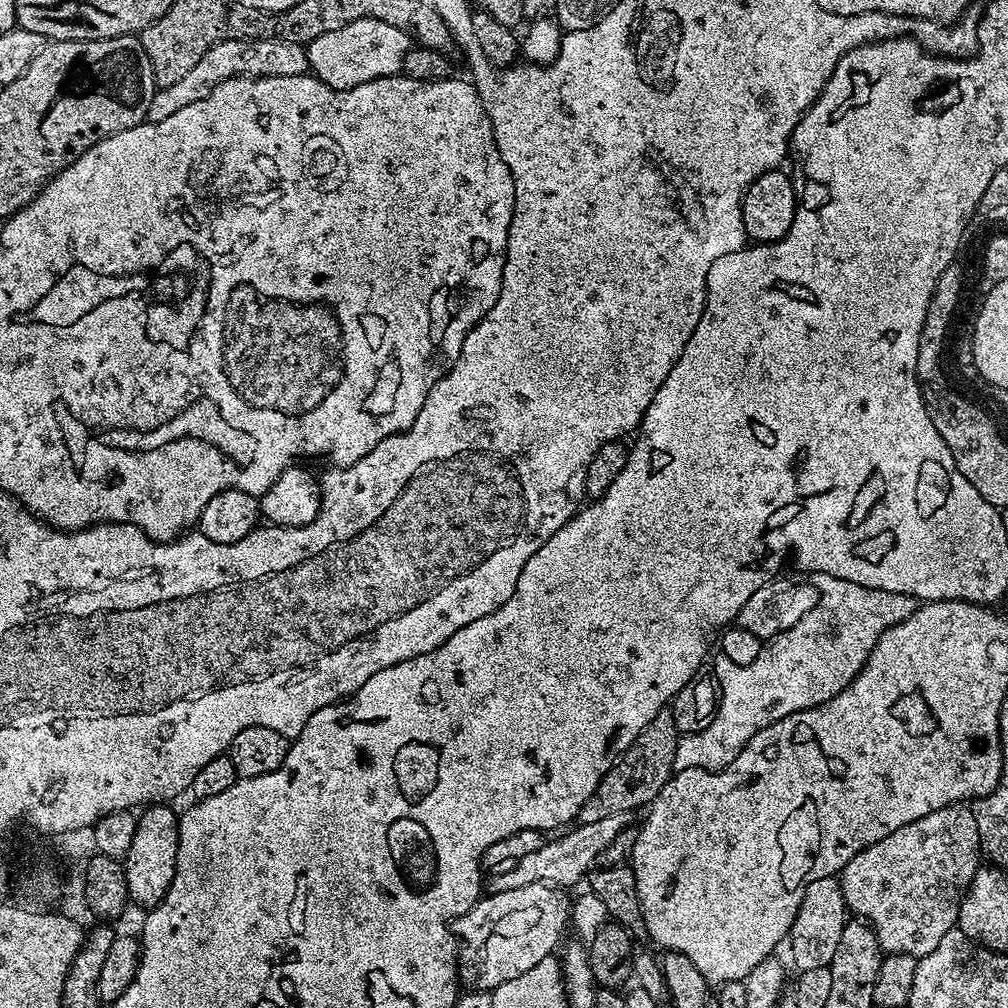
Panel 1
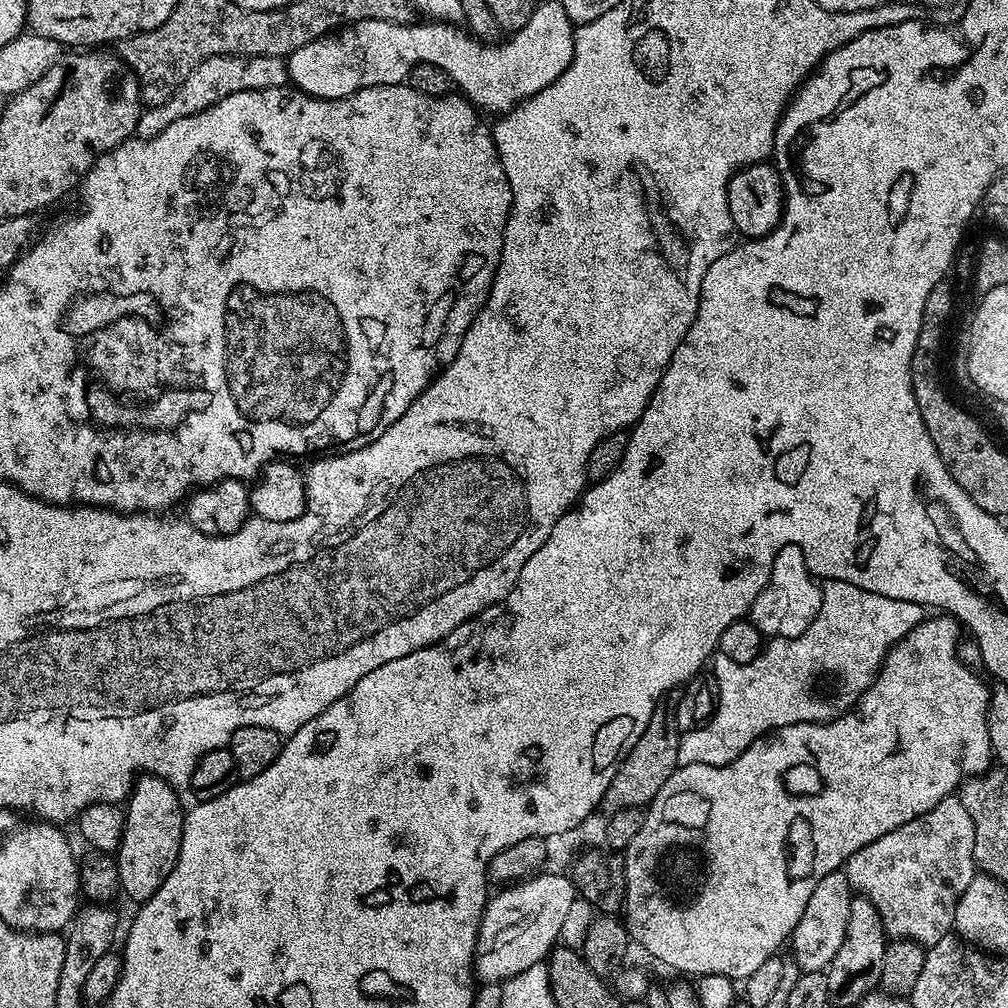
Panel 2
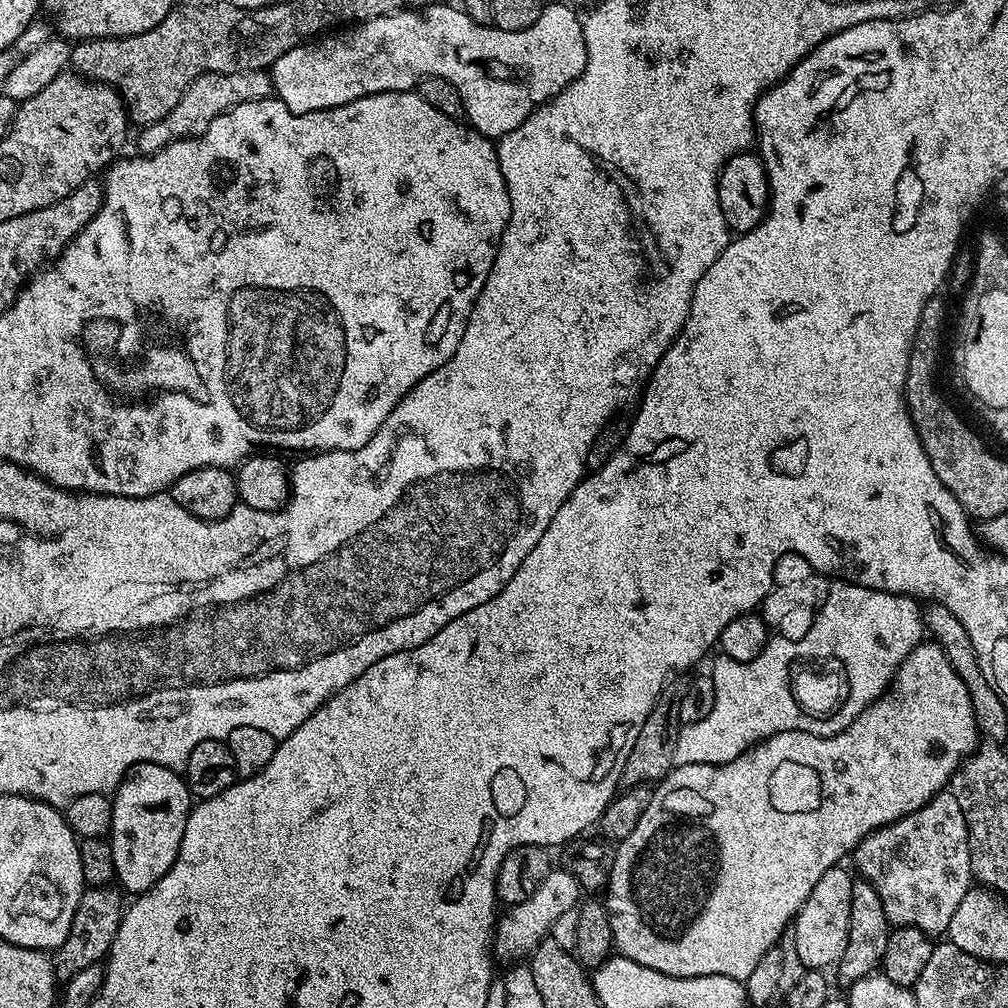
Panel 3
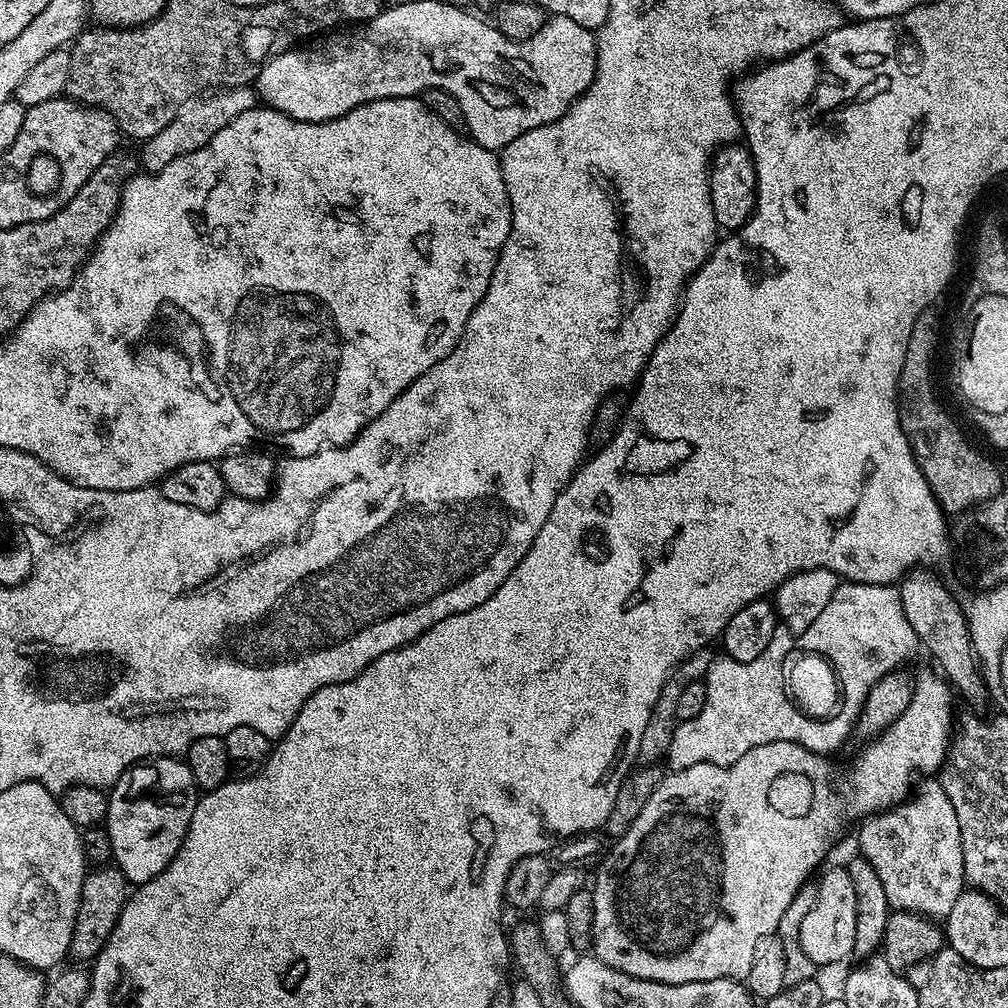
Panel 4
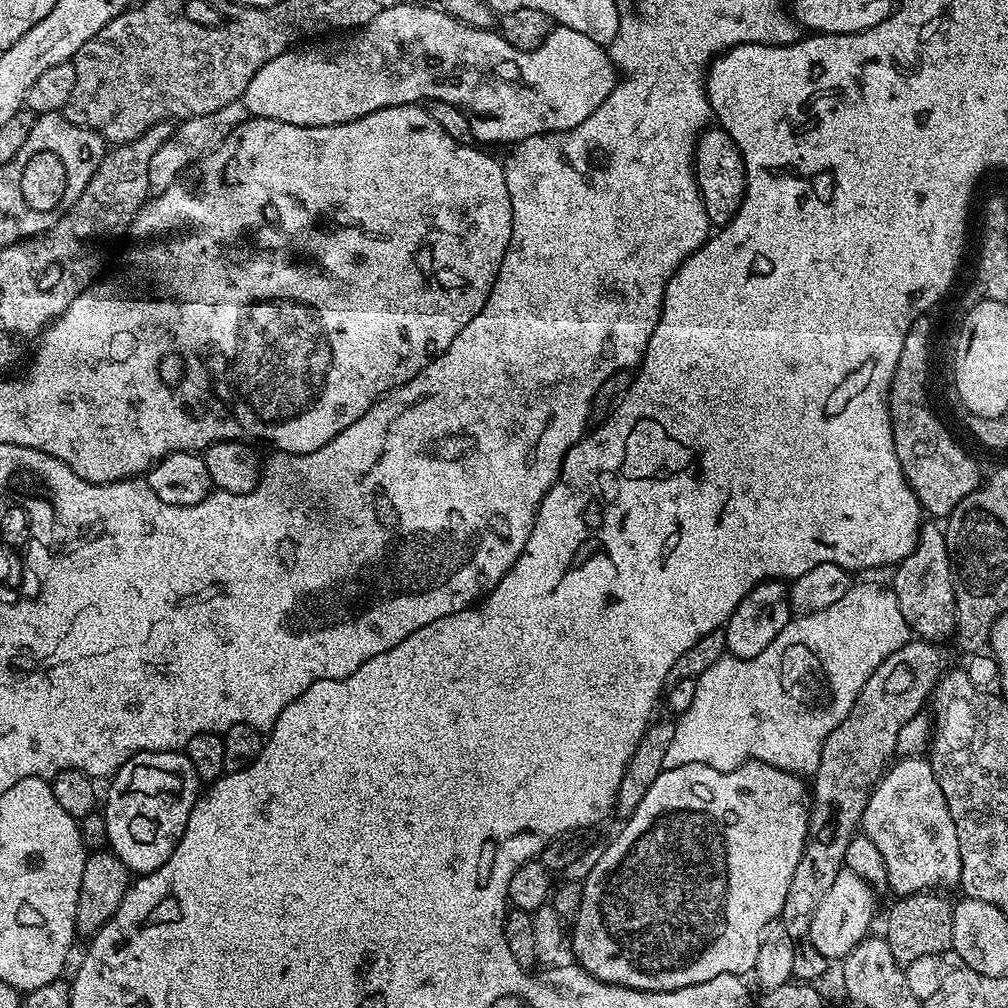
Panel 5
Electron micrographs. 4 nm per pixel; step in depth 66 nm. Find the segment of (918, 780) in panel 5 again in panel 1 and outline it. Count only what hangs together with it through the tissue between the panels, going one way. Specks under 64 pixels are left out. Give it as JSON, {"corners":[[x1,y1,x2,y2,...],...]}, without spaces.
{"corners":[[963,803,947,804,942,810,934,810,934,814,926,814,926,818,918,818,894,830,894,834,886,834,882,842,874,842,874,846,866,846,866,850,854,854,843,872,839,873,838,879,845,909,853,917,872,925,885,953,897,952,919,958,930,954,930,950,942,942,942,937,951,928,957,927,960,903,964,901,976,869,981,864,978,822,974,822,971,807]]}

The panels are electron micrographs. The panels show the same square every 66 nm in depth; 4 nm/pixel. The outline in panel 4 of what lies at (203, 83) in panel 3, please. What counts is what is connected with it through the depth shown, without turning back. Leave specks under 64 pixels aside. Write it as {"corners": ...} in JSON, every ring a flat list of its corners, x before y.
{"corners":[[252,86,225,88,193,99,187,106,179,109,169,119,168,125,154,134,154,138,143,141,141,148,144,149,140,152,140,160,144,163,143,171,148,174,161,172,170,162,174,162,174,158,206,146,206,142,210,142,210,138,214,138,214,134,218,134,222,126,234,122,238,114,246,114,246,110,257,107,257,104,258,97]]}

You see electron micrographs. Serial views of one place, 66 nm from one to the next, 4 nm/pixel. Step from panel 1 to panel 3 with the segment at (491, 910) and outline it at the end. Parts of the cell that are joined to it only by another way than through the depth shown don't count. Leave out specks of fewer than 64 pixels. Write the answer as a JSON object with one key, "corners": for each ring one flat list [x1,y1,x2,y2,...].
{"corners":[[554,870,546,874,546,882,530,894,520,904,511,905,505,916,501,915,494,925,494,952,497,957,508,962,520,962,527,957,541,940,551,933,552,924,558,918,558,914,566,914,566,910,576,908,582,900,582,889,579,880,567,870]]}

